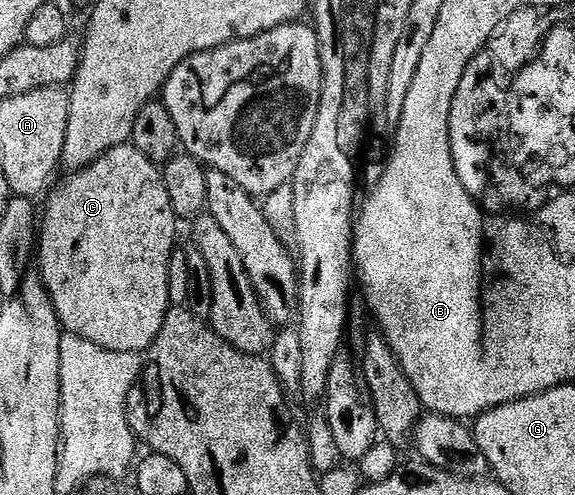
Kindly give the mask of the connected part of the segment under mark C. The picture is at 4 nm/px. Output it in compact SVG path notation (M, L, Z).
M131 144L115 146L107 150L98 161L93 162L87 169L73 173L72 178L52 199L48 207L42 210L42 229L38 234L38 276L44 282L52 306L60 317L60 325L65 331L74 336L82 336L82 340L90 340L90 344L98 344L98 348L106 348L110 352L130 352L143 355L152 349L158 332L162 332L162 324L166 320L170 309L168 297L172 290L168 287L168 261L172 258L172 249L176 246L176 225L178 219L174 208L170 204L170 192L166 192L166 184L161 167L152 162L138 148Z

